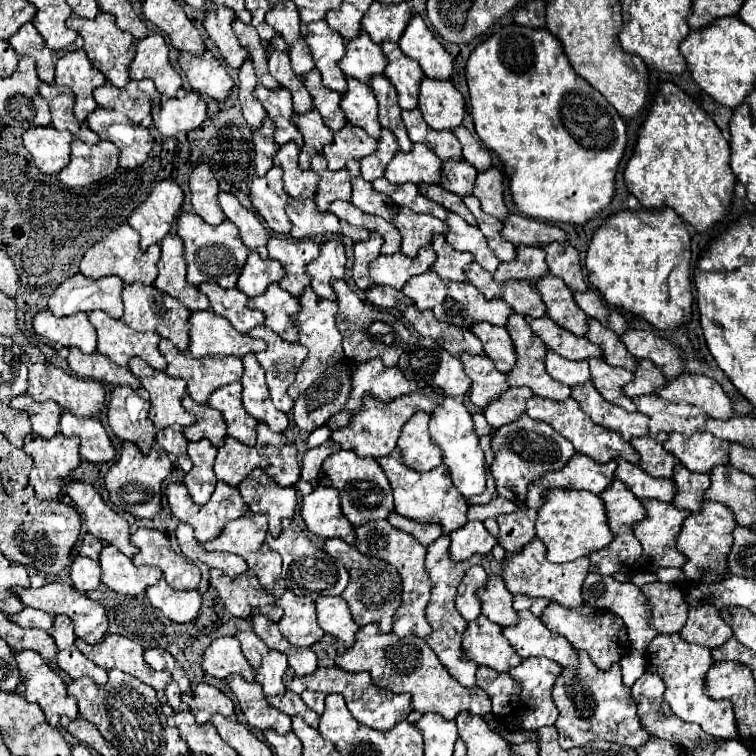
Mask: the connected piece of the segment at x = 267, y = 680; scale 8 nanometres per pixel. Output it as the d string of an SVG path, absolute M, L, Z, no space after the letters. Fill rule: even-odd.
M252 630L238 632L236 638L242 644L242 652L250 666L256 670L256 682L264 688L266 696L278 696L284 694L284 682L282 676L288 668L288 660L282 652L270 650Z

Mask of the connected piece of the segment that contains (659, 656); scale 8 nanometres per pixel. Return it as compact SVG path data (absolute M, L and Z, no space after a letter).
M658 634L648 646L648 666L654 666L654 672L658 672L658 676L664 680L664 700L678 718L696 722L708 730L708 734L718 738L736 738L738 730L732 704L728 700L714 700L706 692L706 674L710 666L714 666L712 650L708 646L690 644L680 634Z

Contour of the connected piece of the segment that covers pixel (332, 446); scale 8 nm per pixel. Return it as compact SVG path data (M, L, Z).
M326 440L322 446L318 448L310 448L306 454L304 454L304 460L302 460L302 480L306 482L316 482L318 480L318 472L320 472L320 466L322 462L340 452L342 448L334 442L334 440Z

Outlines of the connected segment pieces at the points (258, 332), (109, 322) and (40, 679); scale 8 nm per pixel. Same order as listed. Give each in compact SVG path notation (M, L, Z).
M258 326L250 330L250 338L260 338L268 344L266 352L260 352L256 358L260 366L266 370L266 380L270 386L272 402L278 410L290 412L294 400L288 396L288 388L294 382L294 376L308 356L308 350L300 342L288 342L266 326Z
M90 312L88 318L98 332L98 352L118 366L128 366L130 358L140 356L154 370L166 370L166 360L158 350L160 334L136 332L122 320L110 318L106 312Z
M18 652L16 662L26 684L24 698L40 704L50 724L58 724L62 716L68 716L70 720L78 716L76 698L66 694L66 682L36 652Z

